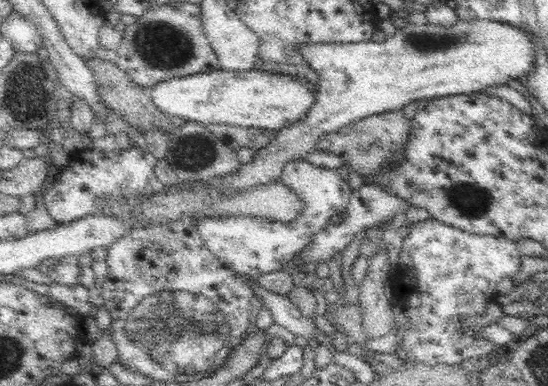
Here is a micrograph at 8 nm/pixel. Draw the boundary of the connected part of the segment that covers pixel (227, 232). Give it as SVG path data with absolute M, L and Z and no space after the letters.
M294 160L284 164L280 178L306 205L296 220L285 224L271 222L266 218L230 216L230 218L204 218L196 225L209 251L223 266L236 274L257 279L263 274L286 268L287 263L312 242L314 234L330 225L332 216L340 216L348 209L353 189L341 178L337 169L314 167L306 160Z

